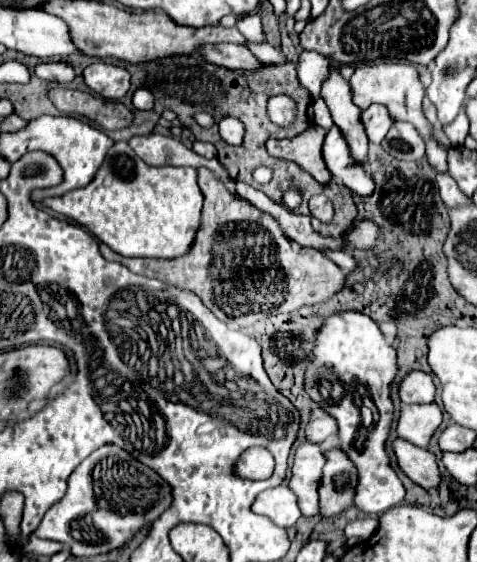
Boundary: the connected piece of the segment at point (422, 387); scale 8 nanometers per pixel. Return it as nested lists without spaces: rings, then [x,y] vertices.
[[[411,371],[399,387],[403,403],[435,403],[435,383],[429,373]]]

